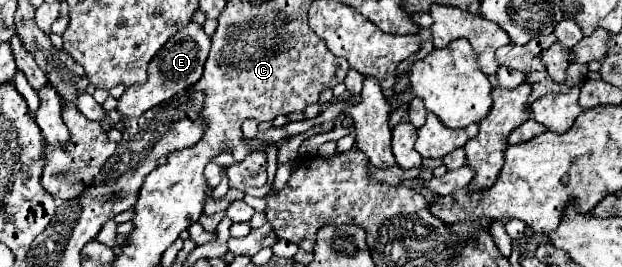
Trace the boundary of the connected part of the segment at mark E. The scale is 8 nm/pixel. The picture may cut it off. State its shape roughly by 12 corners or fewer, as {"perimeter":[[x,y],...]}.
{"perimeter":[[191,22],[117,102],[135,118],[203,76],[211,38]]}

